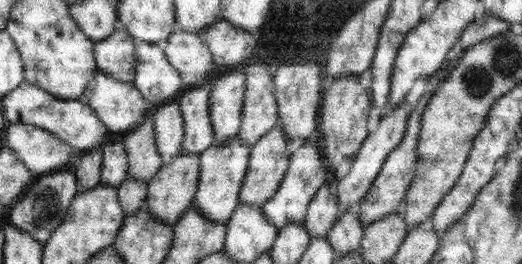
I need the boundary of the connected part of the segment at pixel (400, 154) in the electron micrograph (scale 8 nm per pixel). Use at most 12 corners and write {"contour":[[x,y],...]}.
{"contour":[[428,89],[355,207],[364,228],[399,211],[415,174]]}

